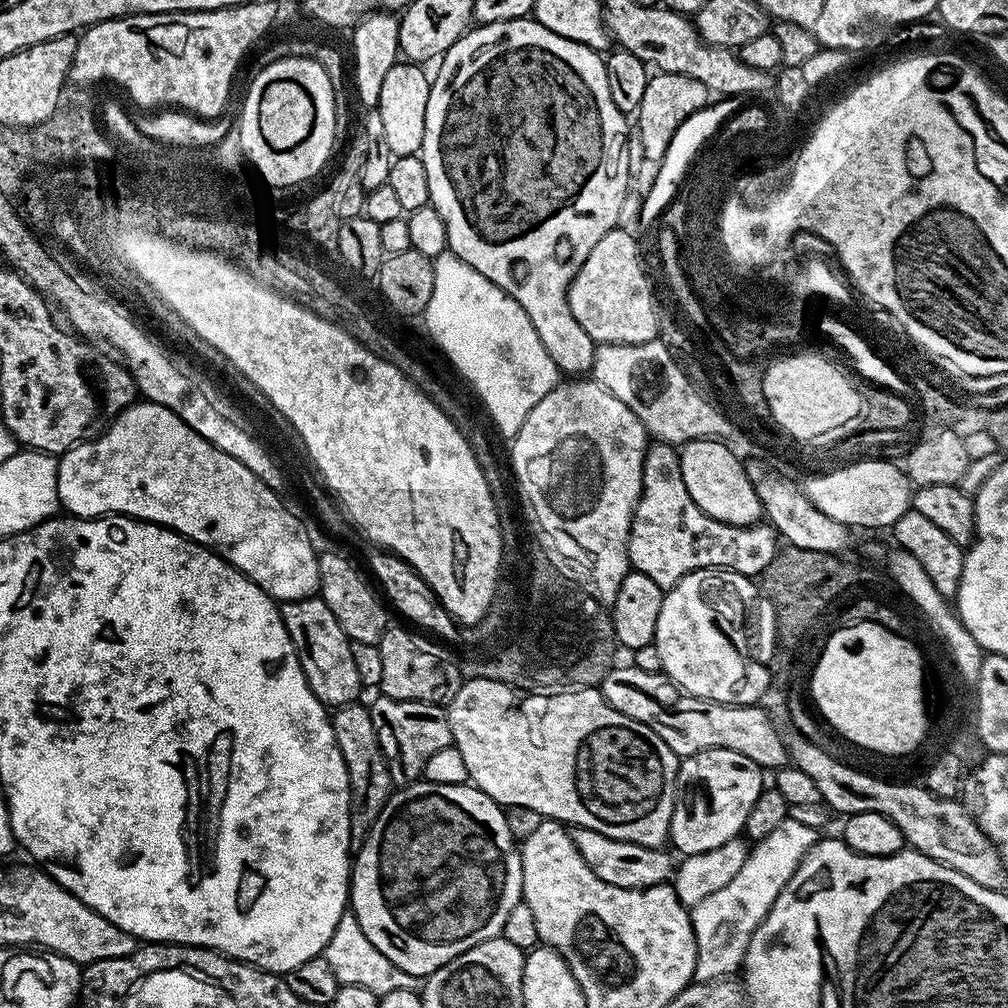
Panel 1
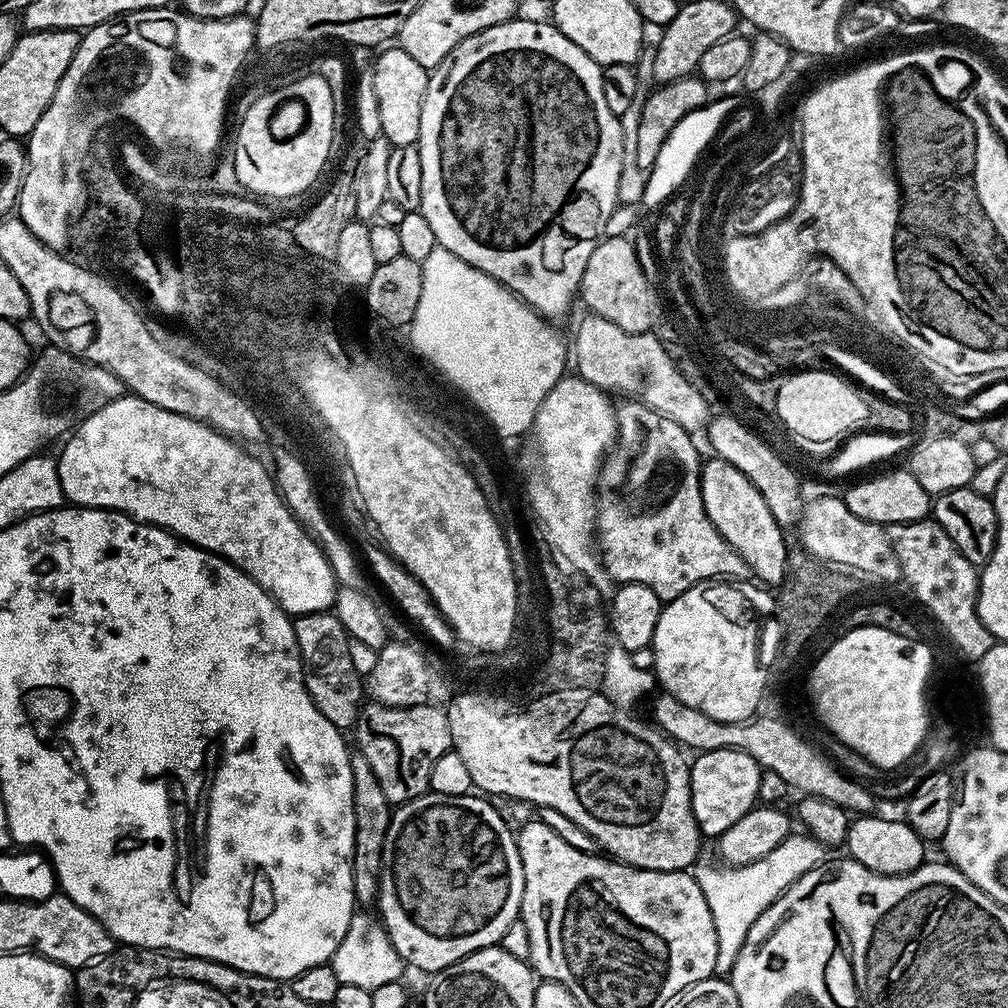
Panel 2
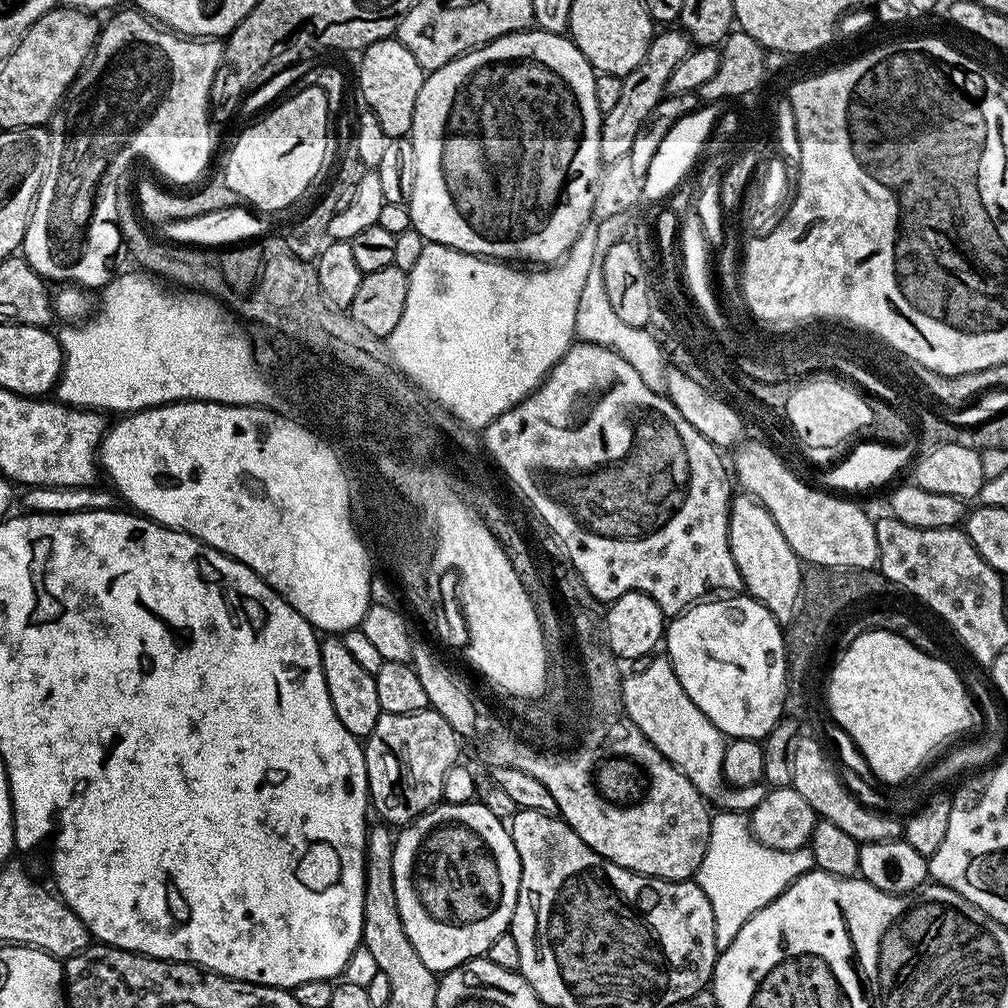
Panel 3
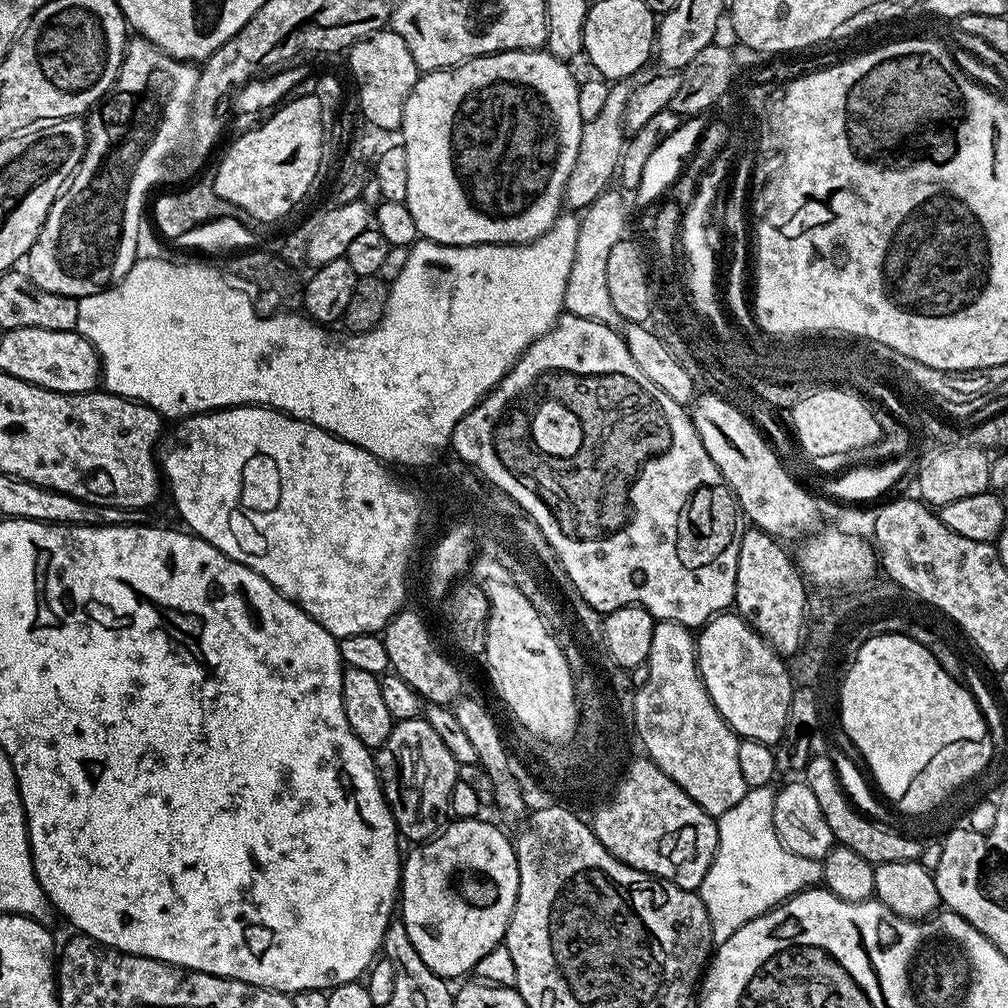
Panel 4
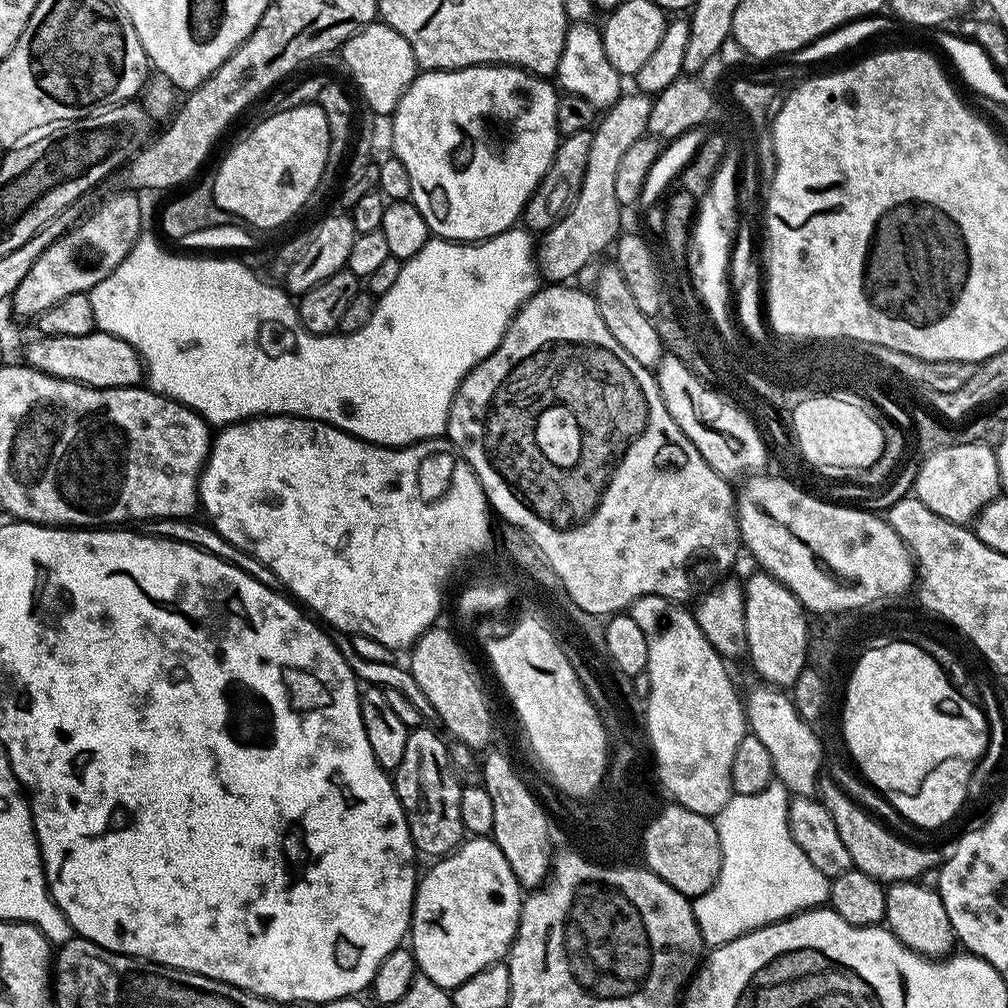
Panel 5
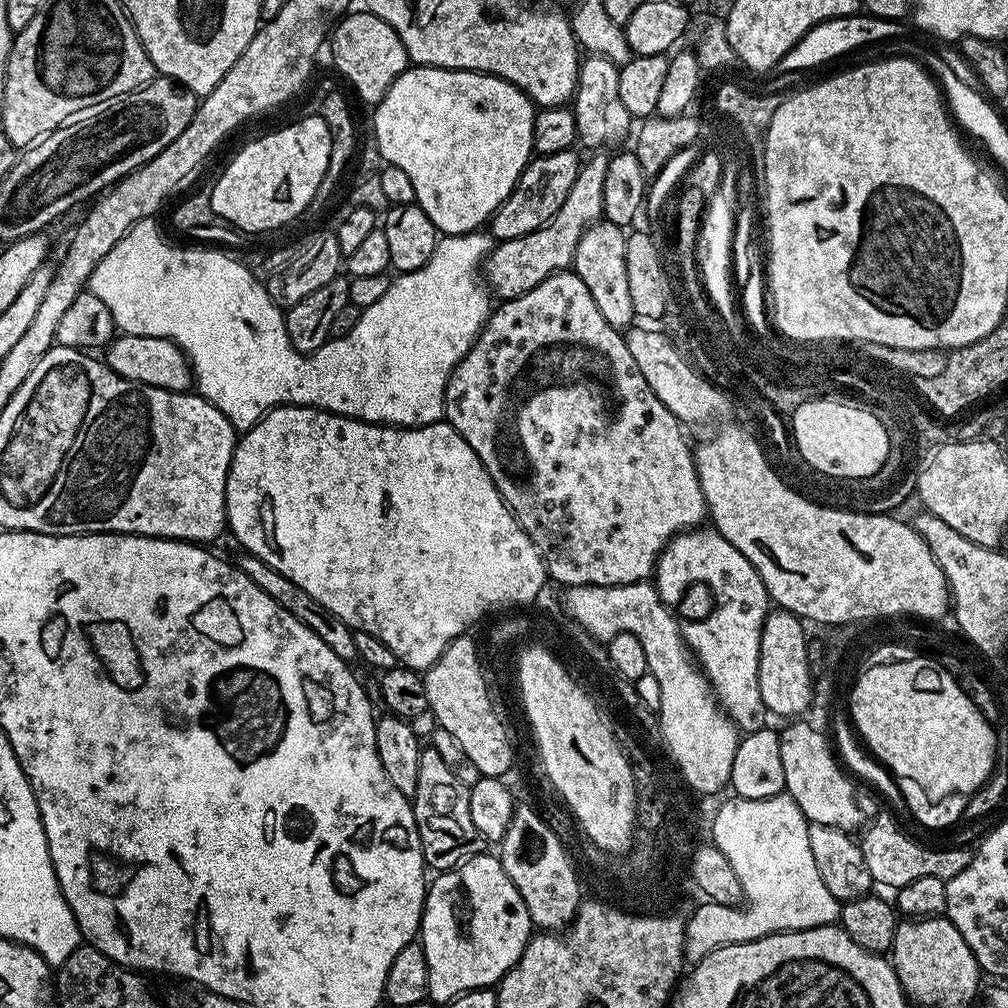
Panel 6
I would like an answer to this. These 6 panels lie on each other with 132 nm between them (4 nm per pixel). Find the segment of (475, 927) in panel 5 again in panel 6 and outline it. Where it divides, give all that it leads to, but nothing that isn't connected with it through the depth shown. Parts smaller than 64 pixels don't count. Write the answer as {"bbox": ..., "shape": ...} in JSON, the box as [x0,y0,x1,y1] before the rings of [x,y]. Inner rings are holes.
{"bbox":[418,854,534,1005],"shape":[[[481,854],[470,858],[457,868],[441,872],[436,881],[427,885],[424,912],[420,916],[418,942],[424,947],[428,967],[428,1000],[447,1005],[448,1001],[476,988],[499,985],[507,972],[522,958],[528,941],[534,935],[534,925],[527,912],[526,902],[507,876],[499,855]]]}

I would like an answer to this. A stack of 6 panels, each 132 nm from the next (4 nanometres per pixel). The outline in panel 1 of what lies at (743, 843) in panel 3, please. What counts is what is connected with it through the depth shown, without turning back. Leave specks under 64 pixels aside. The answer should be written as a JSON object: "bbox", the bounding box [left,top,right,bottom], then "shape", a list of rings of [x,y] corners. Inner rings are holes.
{"bbox":[691,818,818,981],"shape":[[[795,818],[784,820],[778,830],[751,845],[742,870],[730,878],[728,885],[710,894],[710,898],[702,898],[702,902],[691,909],[696,934],[697,981],[728,978],[741,971],[754,930],[766,918],[778,894],[782,894],[817,839],[818,833],[806,821]]]}

